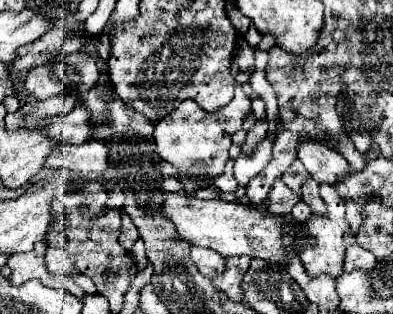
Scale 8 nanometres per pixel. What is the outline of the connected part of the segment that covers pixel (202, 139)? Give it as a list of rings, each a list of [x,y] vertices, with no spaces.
[[[236,85],[234,99],[226,107],[218,109],[216,113],[206,113],[188,99],[182,101],[180,107],[170,117],[156,123],[154,141],[158,145],[160,157],[164,157],[166,161],[174,163],[180,171],[190,175],[190,179],[182,181],[188,193],[194,193],[194,189],[198,189],[198,181],[212,181],[212,177],[222,173],[228,161],[232,135],[242,127],[242,121],[248,111],[250,111],[250,97],[244,93],[240,85]]]

